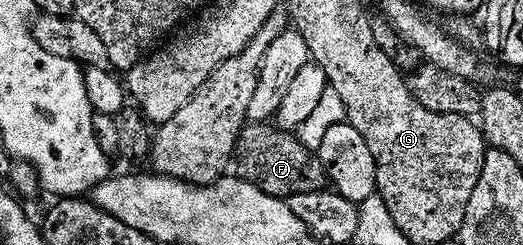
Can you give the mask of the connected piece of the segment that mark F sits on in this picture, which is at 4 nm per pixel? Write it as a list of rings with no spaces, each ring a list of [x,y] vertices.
[[[249,122],[241,130],[233,157],[233,172],[273,198],[288,201],[291,196],[324,191],[329,181],[318,155],[298,135],[271,122]]]

